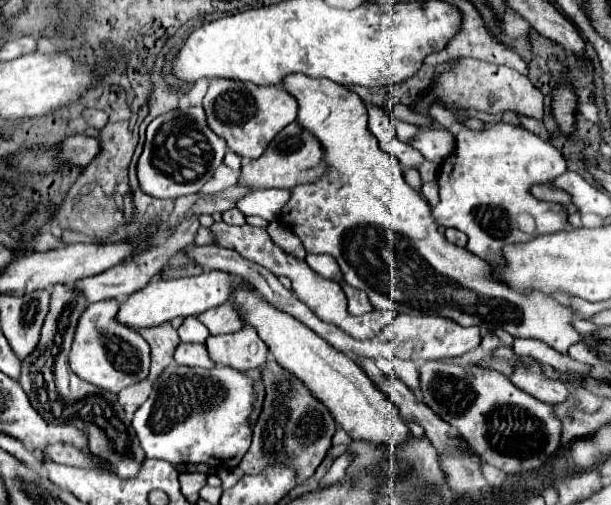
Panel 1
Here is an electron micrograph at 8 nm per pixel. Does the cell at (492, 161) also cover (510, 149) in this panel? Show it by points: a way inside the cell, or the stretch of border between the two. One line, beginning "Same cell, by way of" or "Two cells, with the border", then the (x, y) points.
Same cell, by way of (508, 157)

